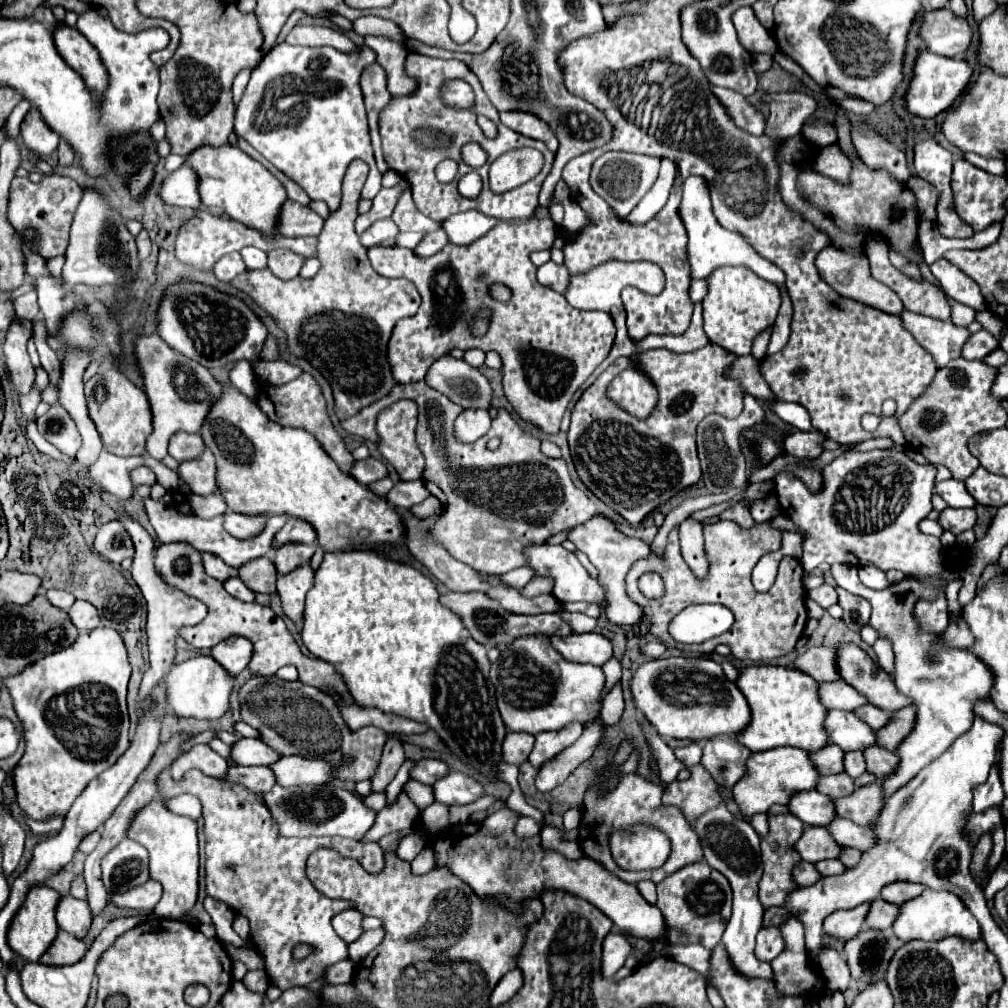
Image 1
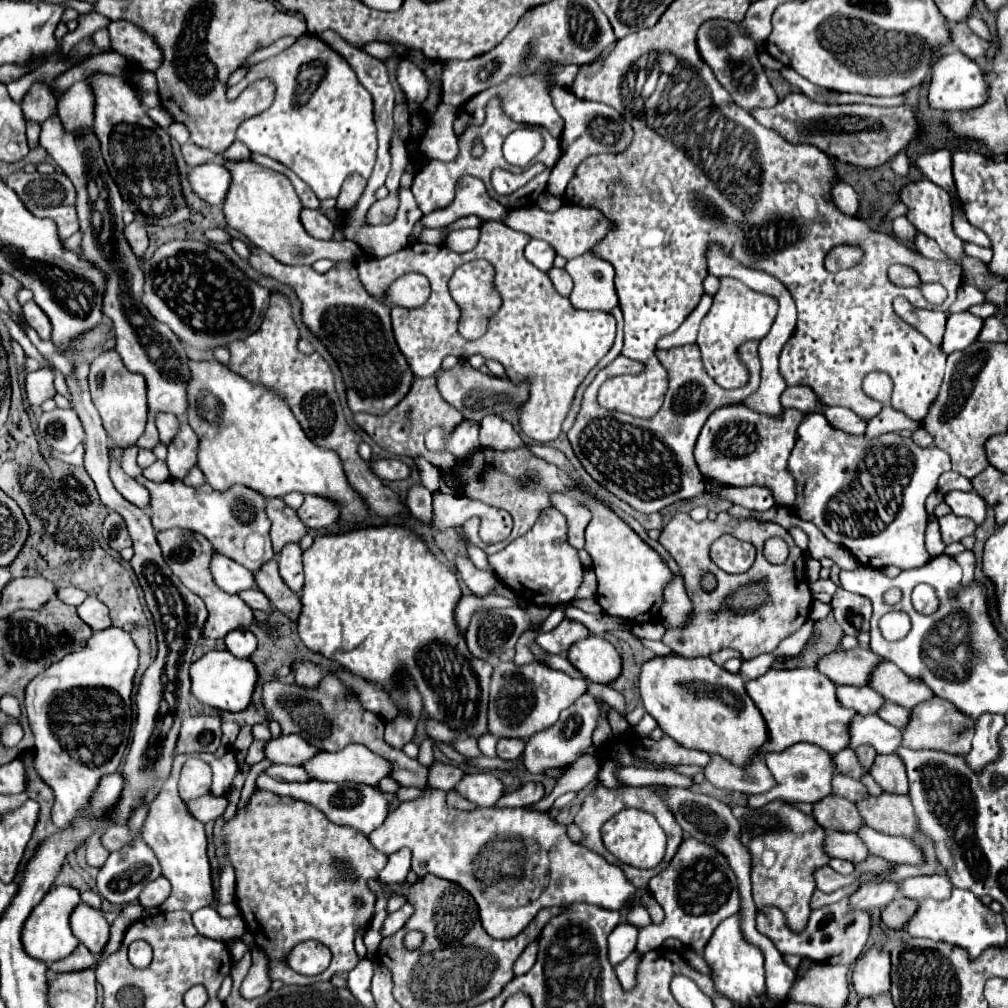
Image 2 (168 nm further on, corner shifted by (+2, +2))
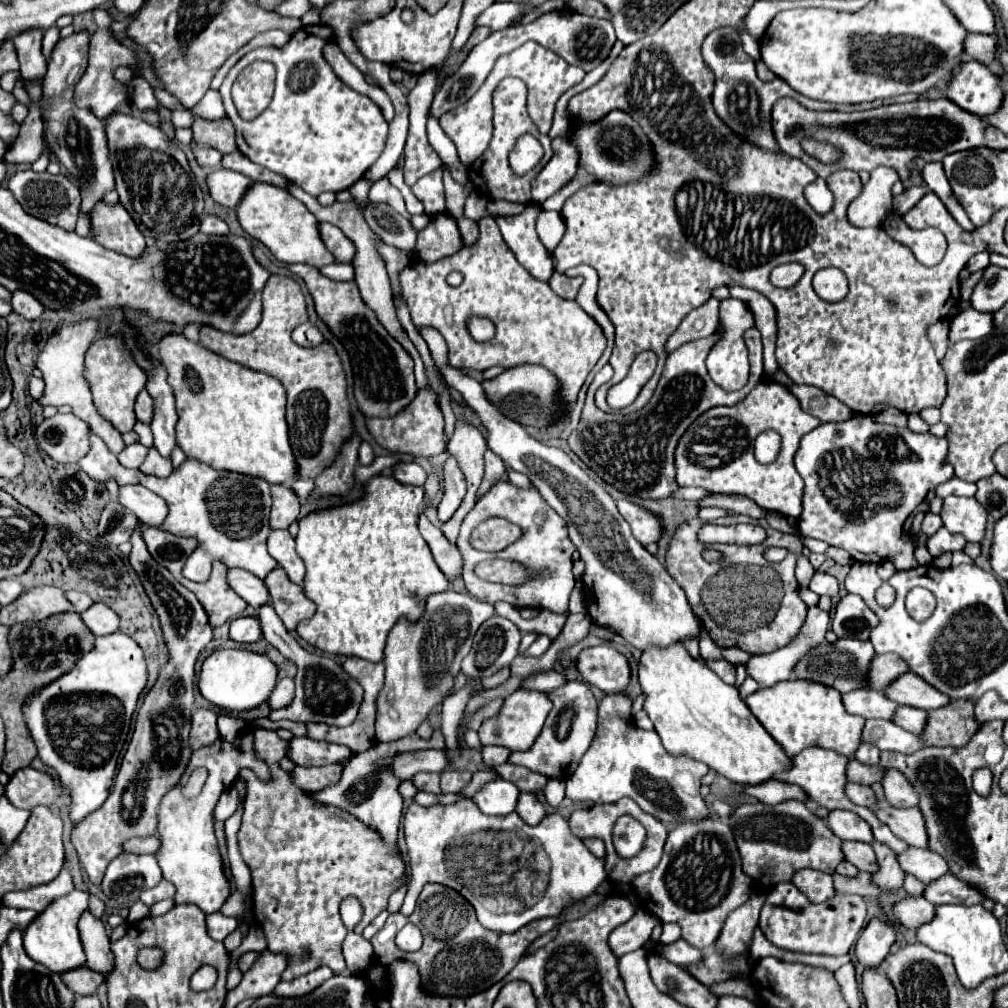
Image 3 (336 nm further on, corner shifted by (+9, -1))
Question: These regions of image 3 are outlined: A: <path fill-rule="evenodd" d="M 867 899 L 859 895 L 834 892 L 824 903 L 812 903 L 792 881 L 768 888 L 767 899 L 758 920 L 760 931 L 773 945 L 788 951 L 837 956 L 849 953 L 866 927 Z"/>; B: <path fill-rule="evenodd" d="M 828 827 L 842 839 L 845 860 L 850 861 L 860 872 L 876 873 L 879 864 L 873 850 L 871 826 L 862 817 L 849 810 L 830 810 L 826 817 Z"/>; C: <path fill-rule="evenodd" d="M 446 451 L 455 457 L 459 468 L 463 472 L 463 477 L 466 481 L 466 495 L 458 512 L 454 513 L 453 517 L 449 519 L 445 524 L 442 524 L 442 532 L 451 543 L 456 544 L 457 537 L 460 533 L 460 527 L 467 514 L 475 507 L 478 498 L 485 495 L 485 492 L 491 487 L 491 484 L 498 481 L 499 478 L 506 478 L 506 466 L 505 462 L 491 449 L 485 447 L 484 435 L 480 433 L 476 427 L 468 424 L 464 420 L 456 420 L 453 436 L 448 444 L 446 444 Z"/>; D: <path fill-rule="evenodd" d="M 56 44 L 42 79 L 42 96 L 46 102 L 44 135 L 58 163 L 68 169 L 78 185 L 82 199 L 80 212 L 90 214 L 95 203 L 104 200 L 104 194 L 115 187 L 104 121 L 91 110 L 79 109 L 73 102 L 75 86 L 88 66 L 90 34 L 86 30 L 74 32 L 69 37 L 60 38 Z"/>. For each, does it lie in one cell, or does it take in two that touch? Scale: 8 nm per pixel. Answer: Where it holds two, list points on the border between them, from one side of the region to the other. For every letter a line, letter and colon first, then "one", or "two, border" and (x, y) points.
A: one
B: two, border (843, 842), (862, 841), (871, 844)
C: two, border (486, 447), (483, 453), (482, 481), (477, 489), (478, 497)
D: one

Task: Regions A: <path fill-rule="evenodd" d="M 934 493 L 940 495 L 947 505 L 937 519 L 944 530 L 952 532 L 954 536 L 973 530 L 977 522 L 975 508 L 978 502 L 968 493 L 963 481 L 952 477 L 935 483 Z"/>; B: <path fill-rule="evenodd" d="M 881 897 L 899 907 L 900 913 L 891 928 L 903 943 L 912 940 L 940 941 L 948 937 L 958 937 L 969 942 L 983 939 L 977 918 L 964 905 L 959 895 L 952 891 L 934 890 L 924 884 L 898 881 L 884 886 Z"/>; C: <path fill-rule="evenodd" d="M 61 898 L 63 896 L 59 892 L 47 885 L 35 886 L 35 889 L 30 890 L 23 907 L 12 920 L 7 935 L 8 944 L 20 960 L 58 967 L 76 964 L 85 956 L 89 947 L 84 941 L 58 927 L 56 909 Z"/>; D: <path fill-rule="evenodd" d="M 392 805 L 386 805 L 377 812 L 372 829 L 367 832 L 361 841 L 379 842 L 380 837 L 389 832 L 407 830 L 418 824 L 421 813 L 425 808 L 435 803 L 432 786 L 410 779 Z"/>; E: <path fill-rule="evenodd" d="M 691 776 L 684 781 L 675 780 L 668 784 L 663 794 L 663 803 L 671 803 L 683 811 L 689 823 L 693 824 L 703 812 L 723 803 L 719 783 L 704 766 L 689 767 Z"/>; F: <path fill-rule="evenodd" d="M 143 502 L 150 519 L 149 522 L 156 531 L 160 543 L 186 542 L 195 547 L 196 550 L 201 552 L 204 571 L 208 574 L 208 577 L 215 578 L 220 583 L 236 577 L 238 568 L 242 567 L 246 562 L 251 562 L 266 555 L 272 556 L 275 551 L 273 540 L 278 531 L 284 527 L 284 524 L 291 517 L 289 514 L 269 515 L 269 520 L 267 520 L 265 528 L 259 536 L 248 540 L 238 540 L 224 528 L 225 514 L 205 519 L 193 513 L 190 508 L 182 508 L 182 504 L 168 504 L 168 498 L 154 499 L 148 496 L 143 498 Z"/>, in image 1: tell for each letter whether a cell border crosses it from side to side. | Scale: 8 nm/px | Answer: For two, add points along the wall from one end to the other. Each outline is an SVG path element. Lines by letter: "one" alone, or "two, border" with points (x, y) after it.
A: two, border (947, 507), (961, 506), (974, 509)
B: two, border (926, 886), (921, 894), (904, 901), (898, 906)
C: two, border (59, 929), (55, 939), (39, 958), (39, 961)
D: two, border (403, 789), (411, 801), (420, 813)
E: one
F: two, border (201, 553), (203, 551), (214, 553), (237, 569)

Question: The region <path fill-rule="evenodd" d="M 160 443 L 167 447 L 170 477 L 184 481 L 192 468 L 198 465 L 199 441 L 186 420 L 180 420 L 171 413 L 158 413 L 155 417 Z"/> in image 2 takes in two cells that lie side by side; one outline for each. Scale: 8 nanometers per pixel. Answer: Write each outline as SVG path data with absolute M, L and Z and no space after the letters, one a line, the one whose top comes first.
M158 413L155 423L158 427L160 443L168 447L171 440L178 435L180 419L171 413Z
M180 420L178 435L168 445L165 460L172 480L184 481L198 465L198 452L198 436L186 420Z

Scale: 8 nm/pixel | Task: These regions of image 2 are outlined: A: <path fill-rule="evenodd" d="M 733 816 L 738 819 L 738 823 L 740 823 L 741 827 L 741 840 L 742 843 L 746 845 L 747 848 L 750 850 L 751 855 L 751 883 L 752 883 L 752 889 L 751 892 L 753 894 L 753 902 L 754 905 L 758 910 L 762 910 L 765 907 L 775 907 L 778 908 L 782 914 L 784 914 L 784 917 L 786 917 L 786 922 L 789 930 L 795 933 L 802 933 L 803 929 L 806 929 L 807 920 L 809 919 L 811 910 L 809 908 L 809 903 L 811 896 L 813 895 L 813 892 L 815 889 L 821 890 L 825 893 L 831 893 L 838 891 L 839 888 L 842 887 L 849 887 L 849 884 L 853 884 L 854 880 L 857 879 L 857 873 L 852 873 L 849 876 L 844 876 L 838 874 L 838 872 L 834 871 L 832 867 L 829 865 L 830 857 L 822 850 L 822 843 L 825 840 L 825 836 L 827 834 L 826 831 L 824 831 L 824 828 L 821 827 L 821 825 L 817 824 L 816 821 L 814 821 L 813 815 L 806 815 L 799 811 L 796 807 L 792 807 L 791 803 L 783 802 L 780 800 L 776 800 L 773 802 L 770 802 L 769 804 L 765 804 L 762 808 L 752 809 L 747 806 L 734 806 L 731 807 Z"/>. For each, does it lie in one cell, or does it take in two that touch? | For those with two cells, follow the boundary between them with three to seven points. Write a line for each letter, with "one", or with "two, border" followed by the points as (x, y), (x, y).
A: two, border (828, 865), (822, 865), (812, 873), (815, 888)

